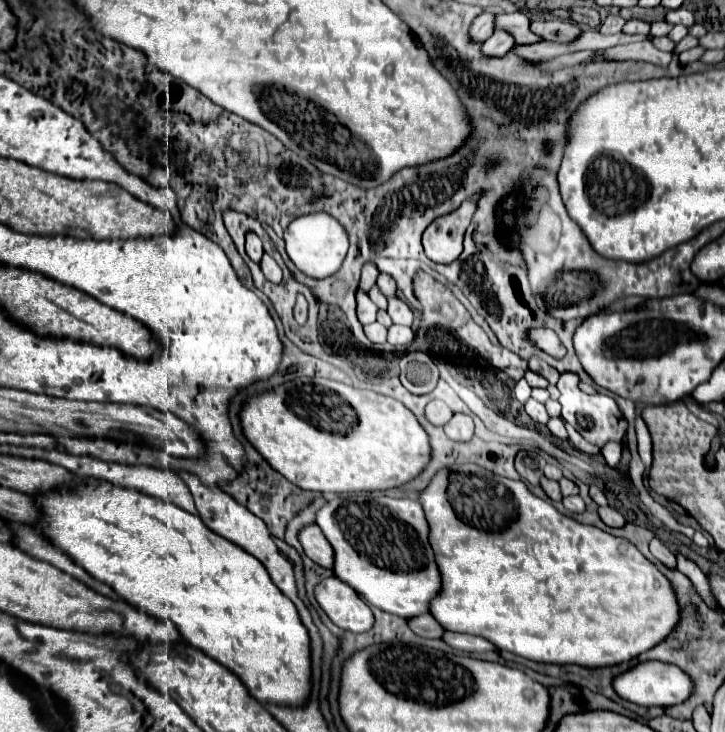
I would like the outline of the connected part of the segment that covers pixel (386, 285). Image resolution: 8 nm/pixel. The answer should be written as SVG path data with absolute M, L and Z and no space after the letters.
M379 274L379 278L377 278L377 286L381 288L381 292L385 294L385 296L395 296L395 280L389 276L389 274Z

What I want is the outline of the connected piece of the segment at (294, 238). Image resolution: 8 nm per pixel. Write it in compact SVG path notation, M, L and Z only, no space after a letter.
M323 212L295 218L287 226L283 240L285 240L285 250L287 250L287 256L291 258L291 262L303 274L307 274L311 278L327 278L327 276L335 274L339 270L339 266L347 254L347 246L349 246L343 226L335 218L331 218L329 214L323 214Z

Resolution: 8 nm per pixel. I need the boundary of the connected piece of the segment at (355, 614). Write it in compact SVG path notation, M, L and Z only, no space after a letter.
M329 576L315 586L315 600L341 630L367 632L375 622L371 608L363 598L335 576Z

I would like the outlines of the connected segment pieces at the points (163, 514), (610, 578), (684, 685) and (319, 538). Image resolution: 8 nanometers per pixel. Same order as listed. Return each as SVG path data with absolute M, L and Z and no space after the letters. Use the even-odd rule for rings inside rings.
M83 478L83 482L87 482L87 486L83 486L83 490L75 490L75 494L43 494L43 498L35 498L39 502L39 506L43 506L43 514L47 514L47 526L43 526L43 530L39 530L39 534L43 538L47 538L63 554L67 554L75 564L79 564L93 578L97 578L99 582L111 586L131 606L141 608L145 614L149 614L153 618L161 618L161 620L169 618L177 626L177 630L185 638L185 642L189 642L191 646L199 648L201 652L205 652L207 656L211 656L213 660L217 660L219 664L223 664L225 668L229 668L235 676L239 676L239 680L245 684L245 688L249 690L249 694L253 698L261 700L261 704L265 704L265 702L299 704L299 706L305 704L305 698L309 696L309 680L311 680L309 636L307 636L305 626L299 620L299 614L297 614L293 602L287 600L285 594L281 594L273 586L273 582L269 580L269 574L261 566L261 562L257 558L253 558L249 552L245 552L241 546L229 542L227 538L215 534L213 530L209 530L201 522L199 516L181 510L173 502L163 502L159 498L143 496L137 490L127 490L123 486L111 486L111 482L99 482L99 478Z
M457 464L457 472L453 468L441 468L431 478L429 486L419 494L419 504L423 506L425 518L429 522L429 542L431 542L431 548L435 550L435 562L437 562L439 574L443 578L443 586L439 590L439 594L431 600L429 612L433 618L437 618L437 622L445 630L451 630L451 632L445 632L441 640L455 650L489 652L489 650L495 650L495 646L497 646L499 650L507 650L507 652L513 652L517 656L523 656L523 658L529 658L535 662L579 664L579 666L587 666L587 668L599 668L599 666L629 662L637 654L647 652L649 648L659 644L671 632L675 622L679 620L677 600L675 600L675 594L673 594L669 582L631 542L627 542L623 538L615 538L595 526L585 526L581 522L557 512L549 502L531 494L521 480L509 480L509 478L491 474L491 470L485 470L483 466ZM455 480L457 480L457 516L455 516L455 508L453 508L451 496L449 496L451 494L449 484L453 484Z
M647 660L647 662L641 662L633 668L629 668L627 672L619 674L619 678L615 678L615 692L623 698L623 700L629 700L633 704L639 704L639 706L671 706L671 704L679 704L683 702L693 690L693 684L691 684L691 678L677 666L673 664L663 664L659 660Z
M311 524L311 526L305 526L303 530L299 530L299 542L301 542L305 554L315 564L319 564L323 568L331 568L333 566L333 548L325 540L325 536L319 530L317 524Z

